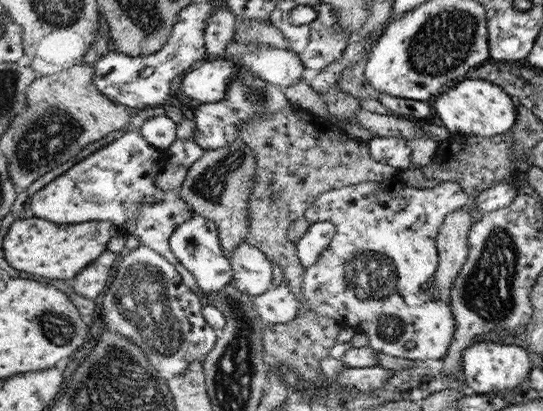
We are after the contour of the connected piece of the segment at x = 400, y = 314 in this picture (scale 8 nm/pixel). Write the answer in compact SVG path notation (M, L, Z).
M397 177L385 182L368 181L356 186L351 185L343 187L342 189L332 190L319 194L317 199L309 205L303 214L311 223L315 222L332 222L336 229L335 239L329 245L329 248L324 250L318 257L316 264L305 268L303 274L303 291L301 296L296 296L286 290L285 282L278 287L270 288L268 291L259 294L253 298L253 303L256 312L261 316L265 323L270 324L286 324L296 318L295 316L301 311L300 307L306 307L311 311L316 311L324 318L332 318L336 324L342 328L350 328L356 333L364 333L369 337L369 345L378 353L383 352L388 356L396 356L396 358L407 358L408 360L440 360L452 346L454 336L457 331L457 320L454 319L450 303L445 299L442 292L438 288L433 288L436 277L438 265L440 264L440 252L437 250L436 238L440 234L440 228L444 224L446 216L453 213L455 210L466 206L471 198L464 193L462 188L456 183L443 183L432 189L420 189L416 191L415 188L408 189L408 187L398 180Z

